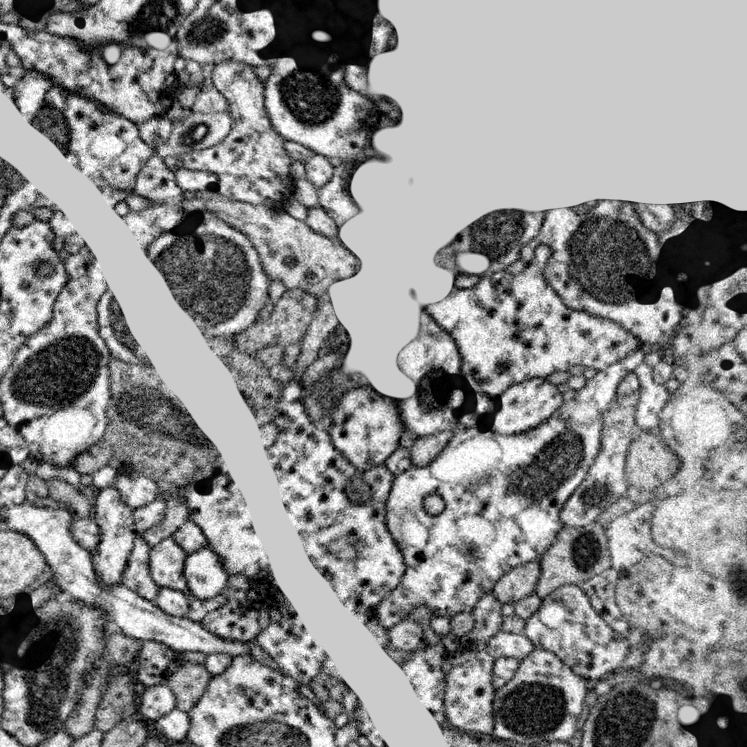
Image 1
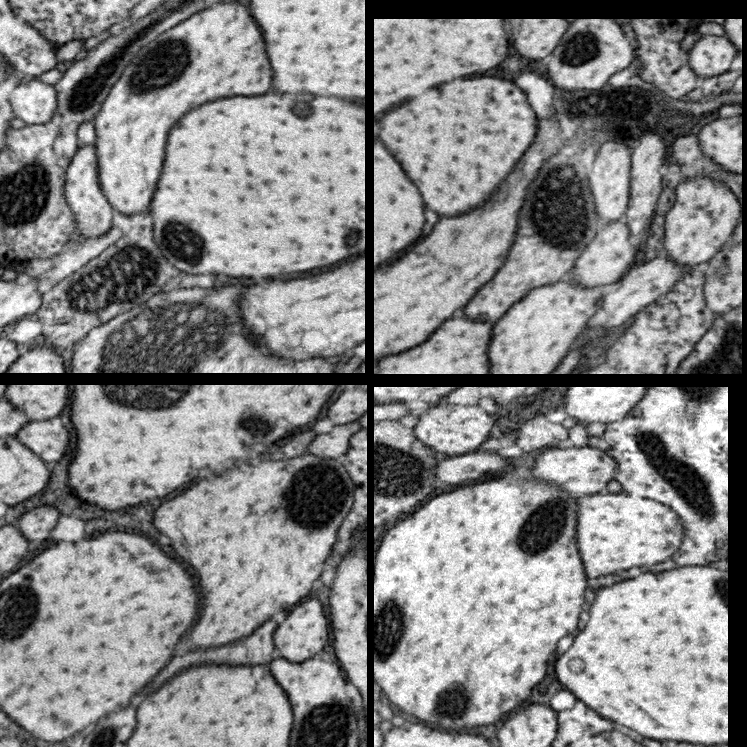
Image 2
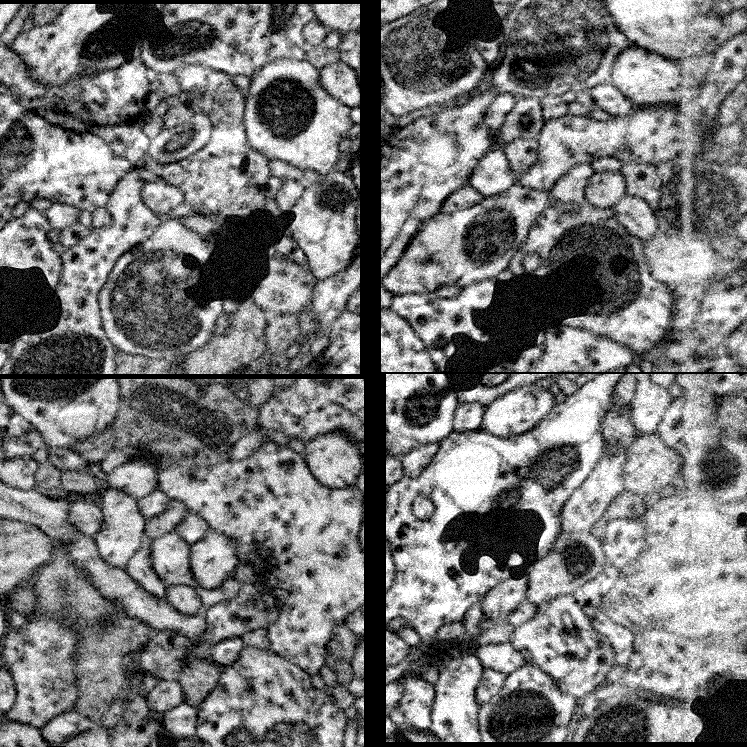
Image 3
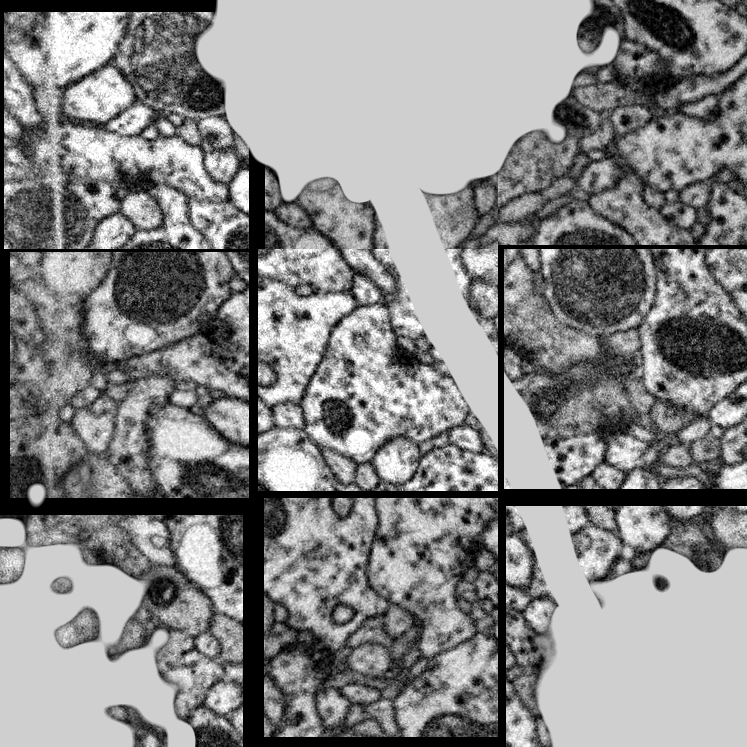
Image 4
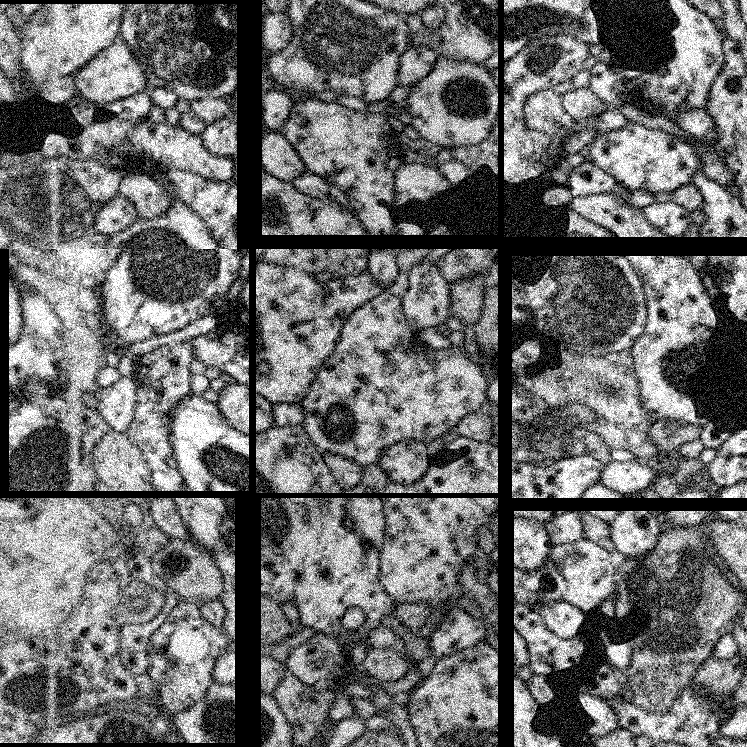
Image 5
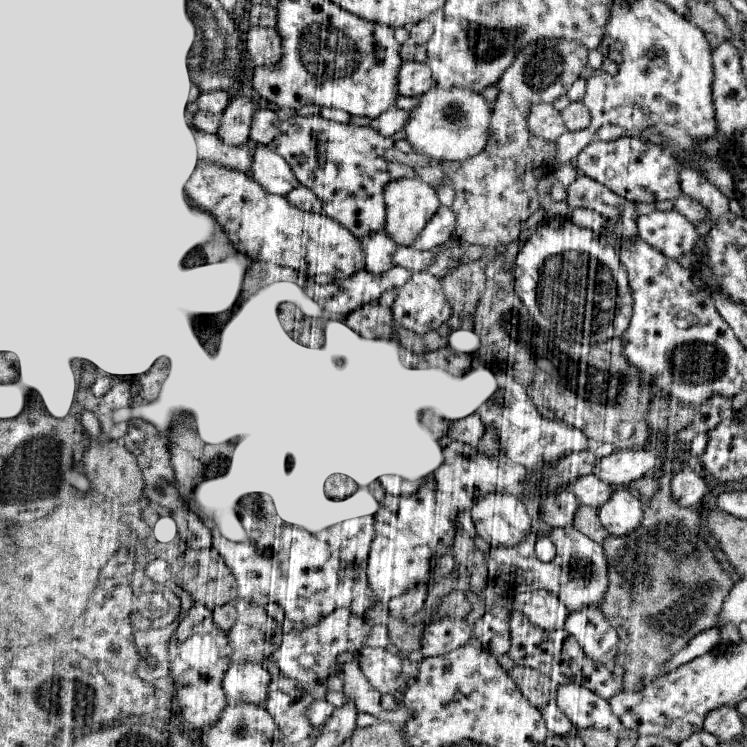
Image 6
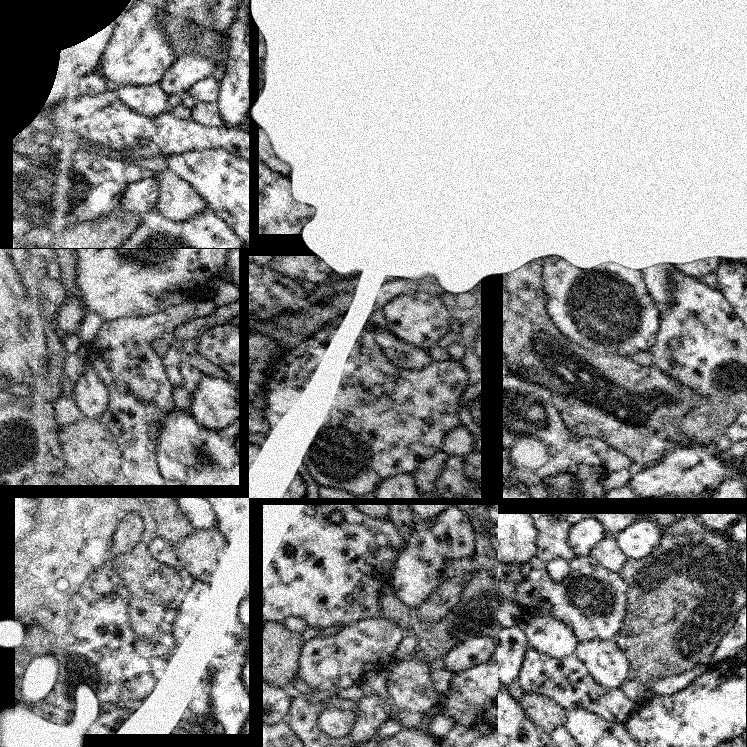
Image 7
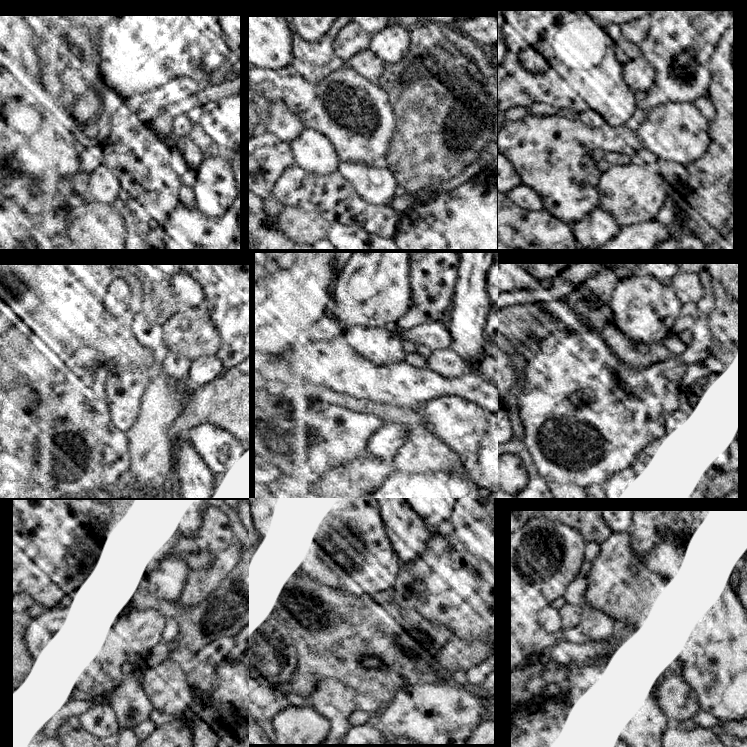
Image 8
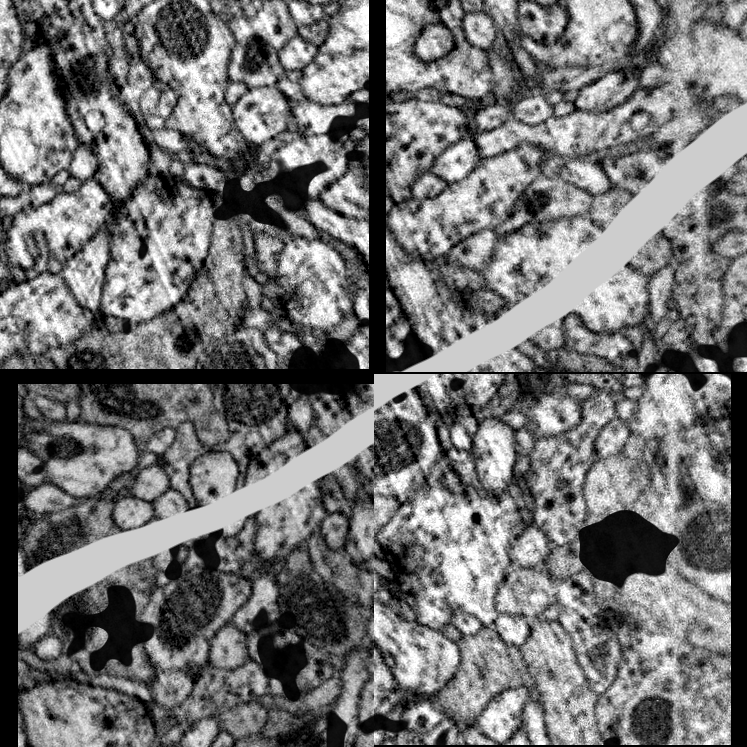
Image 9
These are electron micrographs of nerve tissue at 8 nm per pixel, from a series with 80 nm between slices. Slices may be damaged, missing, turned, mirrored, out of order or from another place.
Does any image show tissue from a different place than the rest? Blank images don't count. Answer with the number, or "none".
2

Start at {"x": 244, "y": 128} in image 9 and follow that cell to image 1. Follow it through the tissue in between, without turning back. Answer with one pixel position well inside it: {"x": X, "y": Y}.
{"x": 308, "y": 105}

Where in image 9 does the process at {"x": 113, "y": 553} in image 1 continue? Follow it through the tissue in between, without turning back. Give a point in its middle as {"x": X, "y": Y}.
{"x": 131, "y": 513}

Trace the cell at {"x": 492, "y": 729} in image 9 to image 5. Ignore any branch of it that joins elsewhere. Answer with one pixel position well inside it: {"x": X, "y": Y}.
{"x": 266, "y": 673}

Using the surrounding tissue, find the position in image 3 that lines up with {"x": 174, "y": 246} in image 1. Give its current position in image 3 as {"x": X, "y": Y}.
{"x": 138, "y": 265}

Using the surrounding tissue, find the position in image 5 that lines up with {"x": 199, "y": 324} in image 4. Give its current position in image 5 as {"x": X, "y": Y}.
{"x": 210, "y": 308}

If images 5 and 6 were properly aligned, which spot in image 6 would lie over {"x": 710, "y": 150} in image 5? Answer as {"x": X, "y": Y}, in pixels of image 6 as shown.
{"x": 704, "y": 163}

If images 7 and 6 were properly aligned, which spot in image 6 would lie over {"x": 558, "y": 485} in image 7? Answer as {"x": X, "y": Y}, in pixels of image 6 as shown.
{"x": 535, "y": 472}

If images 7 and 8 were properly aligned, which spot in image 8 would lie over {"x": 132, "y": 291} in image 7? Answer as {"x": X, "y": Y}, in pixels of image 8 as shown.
{"x": 143, "y": 76}

